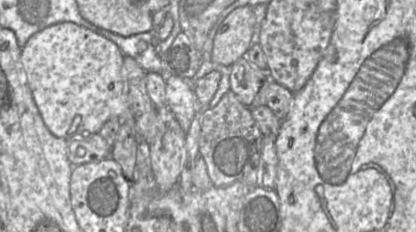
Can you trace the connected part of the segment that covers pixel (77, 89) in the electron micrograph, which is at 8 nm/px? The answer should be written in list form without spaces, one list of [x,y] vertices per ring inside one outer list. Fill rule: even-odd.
[[[61,22],[32,35],[21,50],[21,62],[33,100],[48,130],[56,137],[73,140],[99,133],[109,119],[131,121],[129,93],[124,72],[124,55],[106,37],[73,22]],[[80,117],[78,126],[73,119]]]

